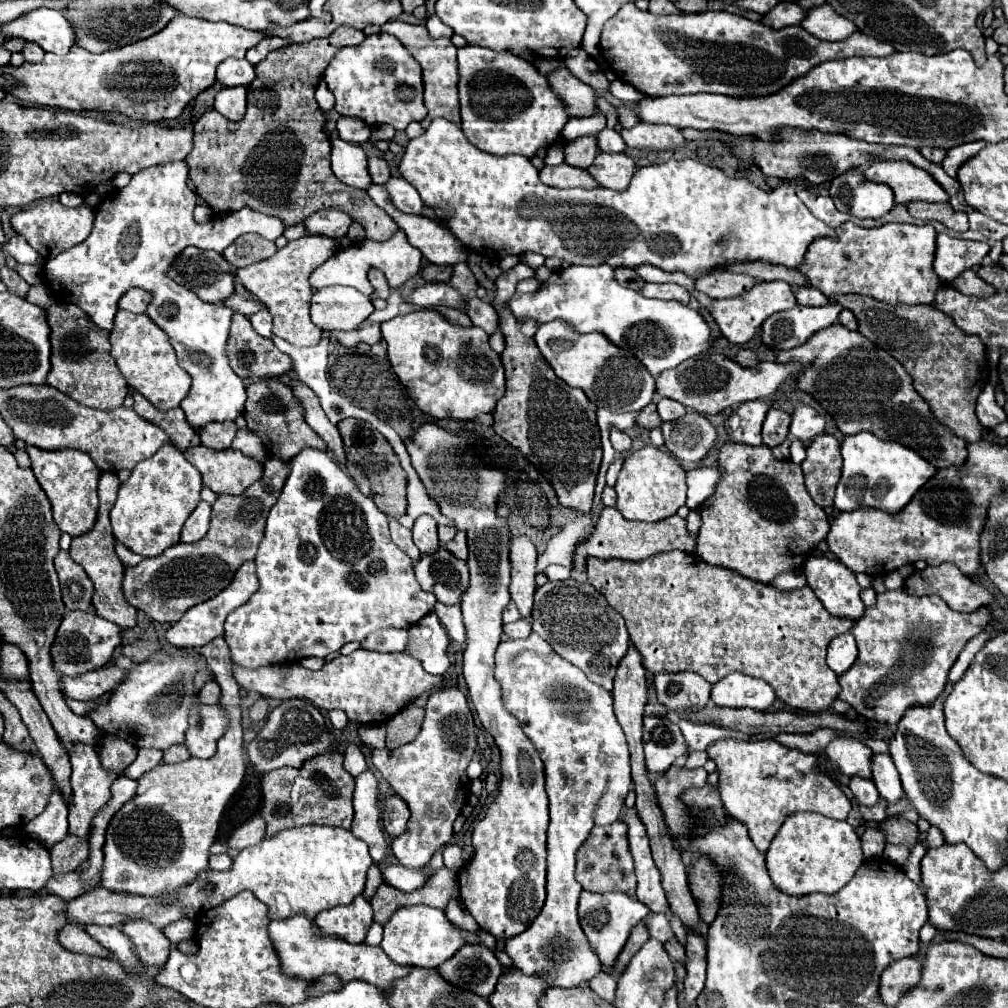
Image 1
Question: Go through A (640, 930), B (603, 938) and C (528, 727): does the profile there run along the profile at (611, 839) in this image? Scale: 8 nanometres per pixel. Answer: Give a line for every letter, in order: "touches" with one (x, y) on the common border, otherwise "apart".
A: apart
B: touches (610, 891)
C: touches (581, 845)

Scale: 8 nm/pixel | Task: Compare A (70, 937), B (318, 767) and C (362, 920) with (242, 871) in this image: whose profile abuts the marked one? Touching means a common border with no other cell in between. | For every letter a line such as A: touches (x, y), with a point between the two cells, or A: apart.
A: touches (76, 923)
B: touches (309, 823)
C: touches (339, 905)

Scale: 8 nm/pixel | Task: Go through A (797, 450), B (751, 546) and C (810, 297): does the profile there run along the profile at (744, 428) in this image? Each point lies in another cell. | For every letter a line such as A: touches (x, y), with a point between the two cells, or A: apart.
A: apart
B: touches (745, 443)
C: apart

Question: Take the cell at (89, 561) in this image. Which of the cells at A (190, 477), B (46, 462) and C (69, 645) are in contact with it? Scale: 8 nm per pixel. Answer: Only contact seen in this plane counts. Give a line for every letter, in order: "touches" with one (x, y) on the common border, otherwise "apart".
A: touches (110, 512)
B: touches (96, 510)
C: touches (106, 619)

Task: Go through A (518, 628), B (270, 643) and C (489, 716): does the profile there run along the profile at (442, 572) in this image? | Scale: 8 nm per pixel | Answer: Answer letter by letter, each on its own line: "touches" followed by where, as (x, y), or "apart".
A: apart
B: touches (420, 584)
C: touches (468, 580)

